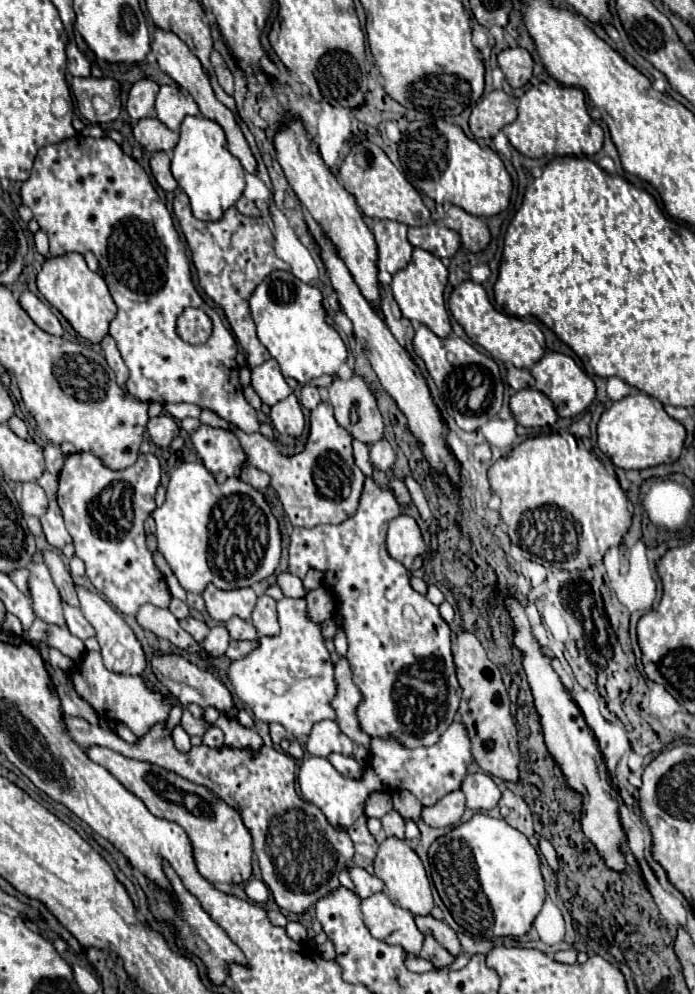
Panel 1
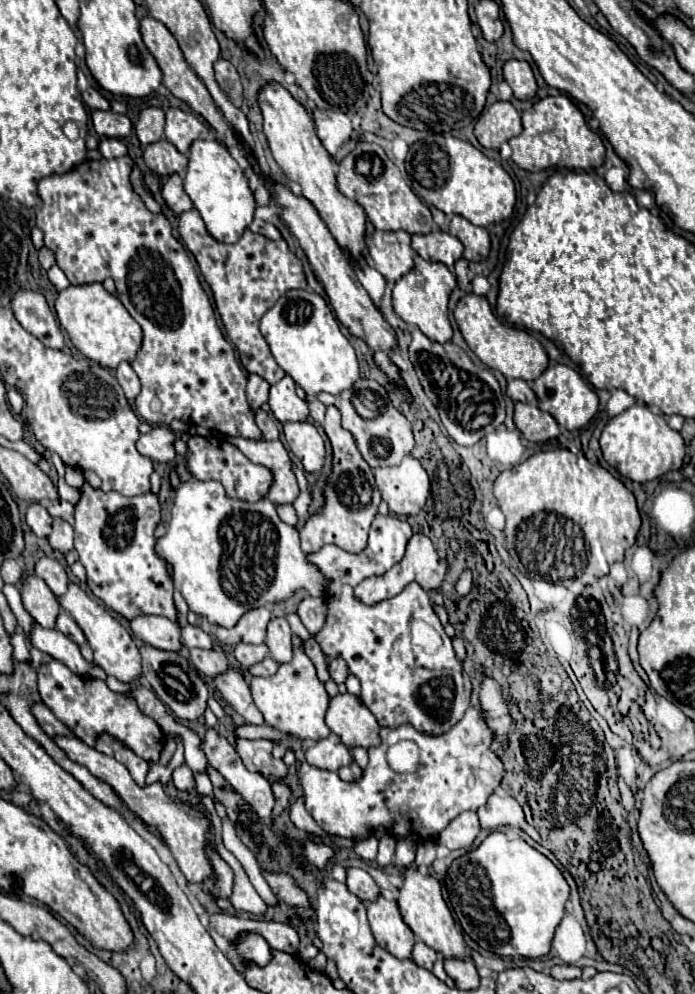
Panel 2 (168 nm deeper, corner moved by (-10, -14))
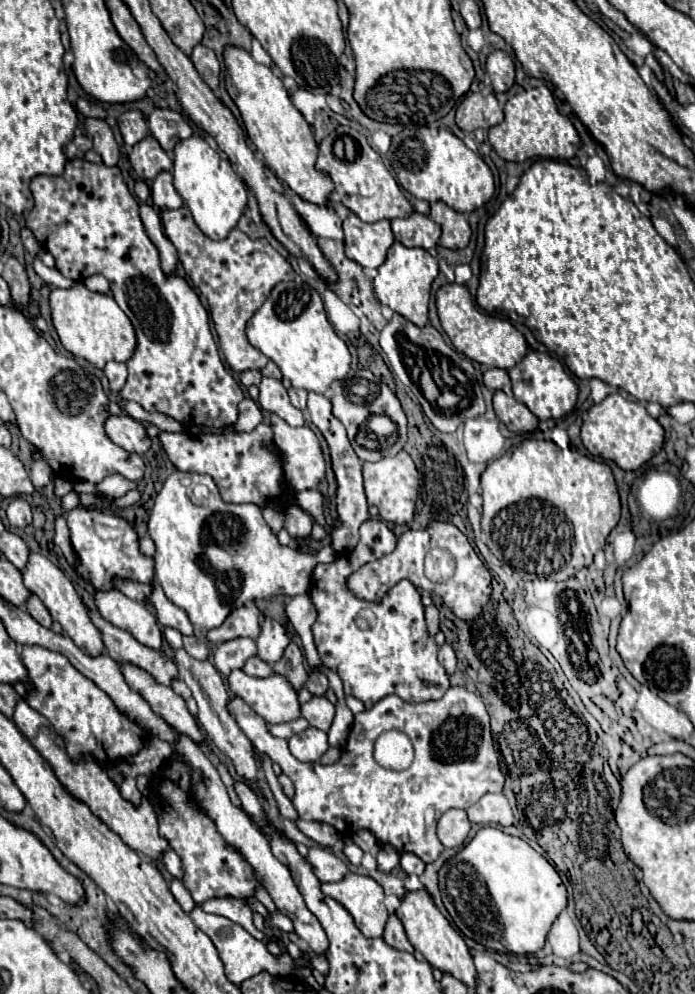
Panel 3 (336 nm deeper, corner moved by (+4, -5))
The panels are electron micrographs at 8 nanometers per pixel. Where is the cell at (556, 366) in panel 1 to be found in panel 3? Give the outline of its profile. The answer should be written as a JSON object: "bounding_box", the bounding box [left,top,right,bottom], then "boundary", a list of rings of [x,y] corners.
{"bounding_box":[509,351,577,419],"boundary":[[[529,351],[513,369],[509,369],[511,385],[513,385],[513,395],[517,401],[529,407],[529,411],[543,419],[561,419],[567,415],[575,403],[577,403],[577,385],[575,381],[567,375],[565,367],[561,365],[559,359],[539,353],[539,351]]]}

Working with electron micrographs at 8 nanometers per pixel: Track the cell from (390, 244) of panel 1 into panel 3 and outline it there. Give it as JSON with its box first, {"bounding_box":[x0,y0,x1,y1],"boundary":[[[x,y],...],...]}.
{"bounding_box":[343,213,393,269],"boundary":[[[355,213],[343,221],[345,233],[345,255],[361,267],[377,269],[393,243],[393,233],[387,219],[377,223],[365,223]]]}

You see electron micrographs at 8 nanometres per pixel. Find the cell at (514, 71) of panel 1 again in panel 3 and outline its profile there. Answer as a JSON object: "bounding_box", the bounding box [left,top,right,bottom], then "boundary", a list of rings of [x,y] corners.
{"bounding_box":[485,51,515,93],"boundary":[[[503,51],[489,53],[487,63],[485,63],[485,71],[487,71],[489,79],[491,79],[493,91],[497,91],[497,93],[511,89],[511,85],[515,83],[513,59]]]}

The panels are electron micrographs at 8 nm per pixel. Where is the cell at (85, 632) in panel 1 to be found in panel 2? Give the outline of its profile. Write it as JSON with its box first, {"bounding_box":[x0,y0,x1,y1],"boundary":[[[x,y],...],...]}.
{"bounding_box":[57,612,87,646],"boundary":[[[61,612],[61,614],[59,614],[59,618],[57,618],[57,630],[63,632],[63,634],[67,634],[77,646],[87,644],[87,638],[85,638],[83,630],[79,630],[77,622],[75,622],[75,620],[71,618],[71,614],[67,614],[67,612]]]}

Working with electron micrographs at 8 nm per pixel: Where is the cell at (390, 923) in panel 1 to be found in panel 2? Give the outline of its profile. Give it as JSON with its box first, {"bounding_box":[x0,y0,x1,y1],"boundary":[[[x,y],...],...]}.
{"bounding_box":[365,896,415,958],"boundary":[[[379,896],[379,900],[375,902],[365,902],[365,908],[377,944],[391,952],[395,958],[411,958],[411,946],[415,944],[415,936],[411,928],[403,922],[397,904]]]}

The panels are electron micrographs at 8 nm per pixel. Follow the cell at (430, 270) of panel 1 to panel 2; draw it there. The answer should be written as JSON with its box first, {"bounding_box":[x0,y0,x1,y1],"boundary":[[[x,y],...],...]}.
{"bounding_box":[393,256,457,342],"boundary":[[[417,256],[415,268],[411,272],[407,272],[393,288],[393,308],[407,324],[417,326],[433,342],[451,342],[453,328],[449,322],[447,302],[449,302],[449,294],[455,286],[457,286],[455,274],[451,274],[445,264],[427,262]]]}

